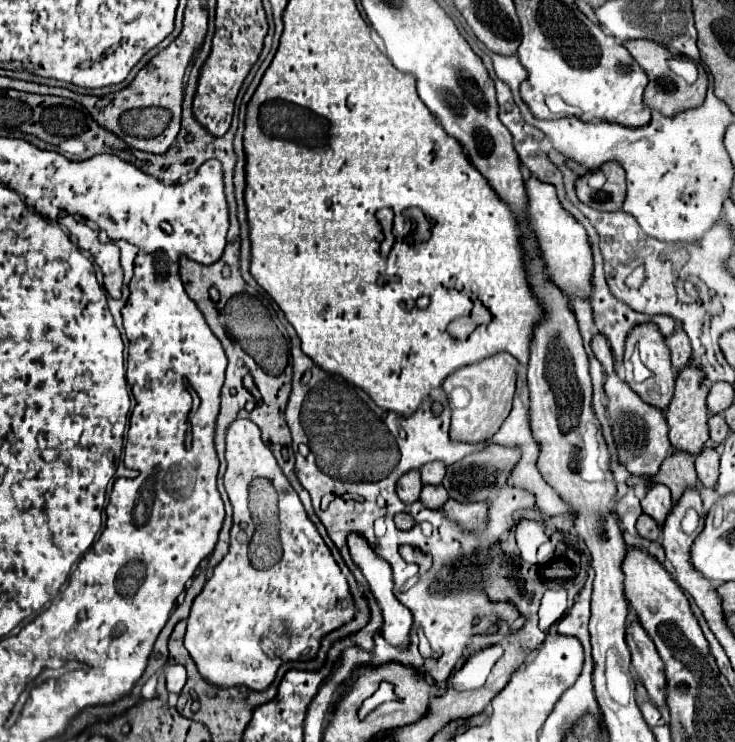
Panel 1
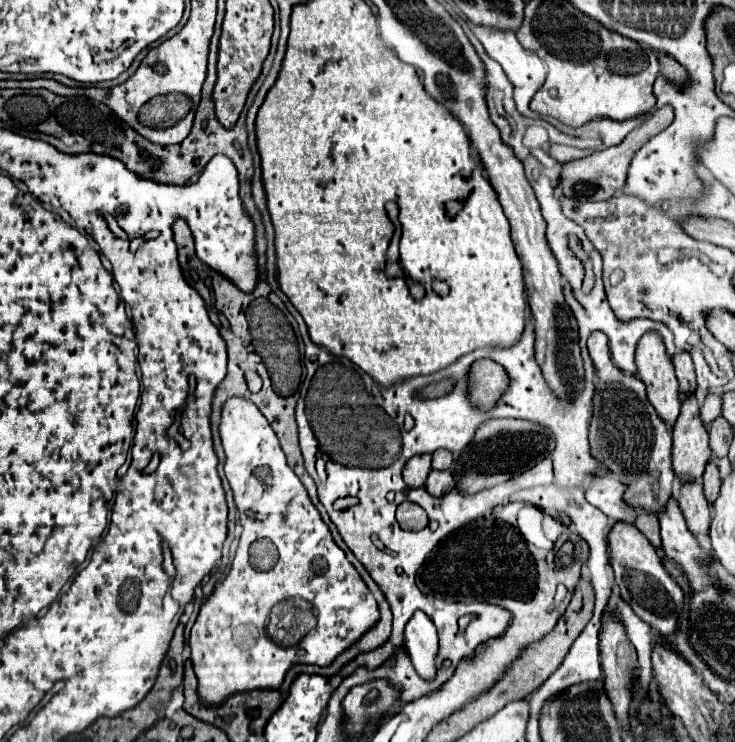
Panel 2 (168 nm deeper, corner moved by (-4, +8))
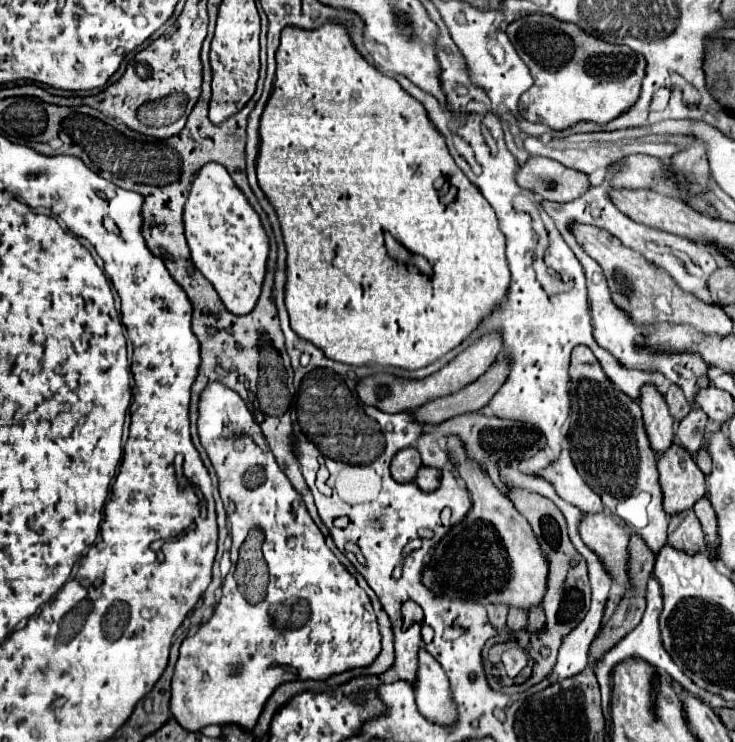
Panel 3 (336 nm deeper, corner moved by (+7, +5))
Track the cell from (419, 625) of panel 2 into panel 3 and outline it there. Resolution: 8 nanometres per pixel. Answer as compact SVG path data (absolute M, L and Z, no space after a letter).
M418 649L418 671L414 691L416 691L416 705L420 713L424 713L428 719L444 725L456 719L446 673L426 649Z

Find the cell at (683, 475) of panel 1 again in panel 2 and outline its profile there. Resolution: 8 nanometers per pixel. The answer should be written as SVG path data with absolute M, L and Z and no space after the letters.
M695 480L691 484L681 484L681 494L679 494L677 502L679 502L683 518L687 522L687 528L693 534L709 534L711 508L705 500L701 480Z

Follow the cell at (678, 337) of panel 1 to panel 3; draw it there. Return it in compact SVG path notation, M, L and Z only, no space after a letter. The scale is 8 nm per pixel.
M670 385L668 393L666 393L666 403L668 403L670 413L672 413L672 417L674 417L676 421L682 421L682 419L688 415L688 411L692 409L692 407L688 405L684 393L678 389L678 385Z

